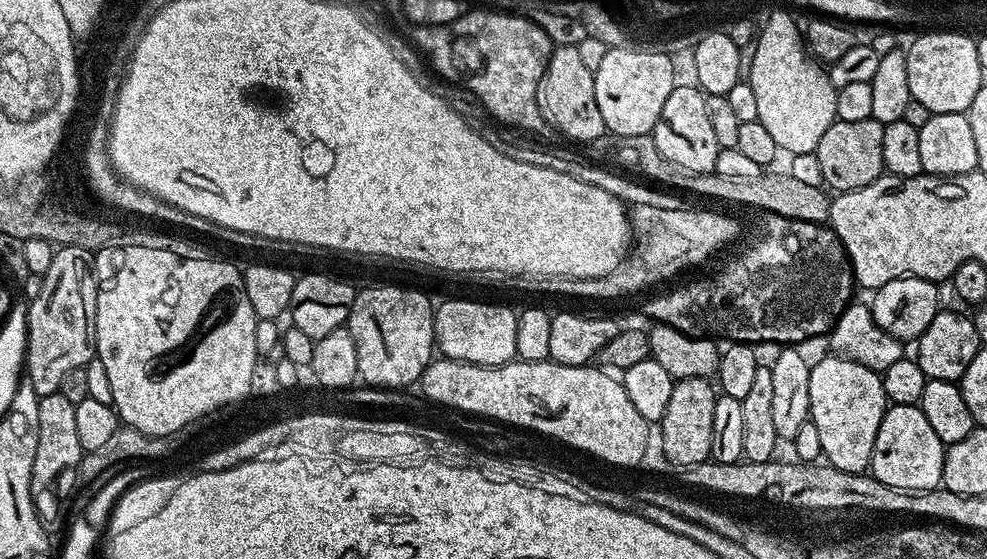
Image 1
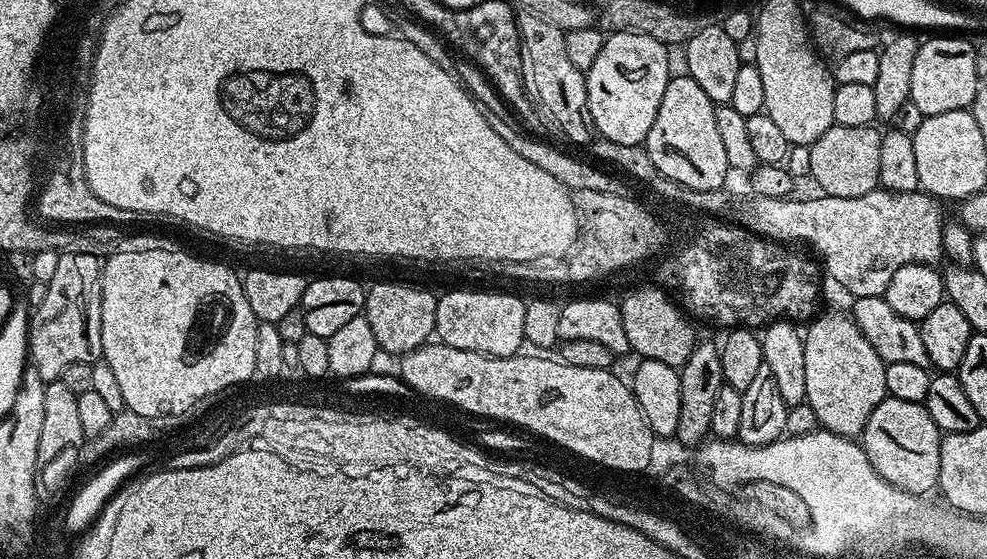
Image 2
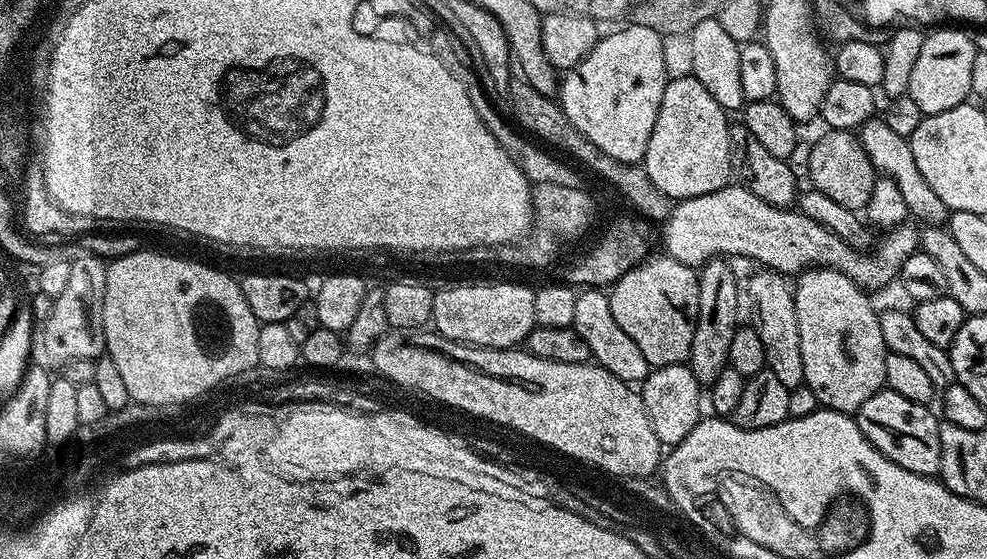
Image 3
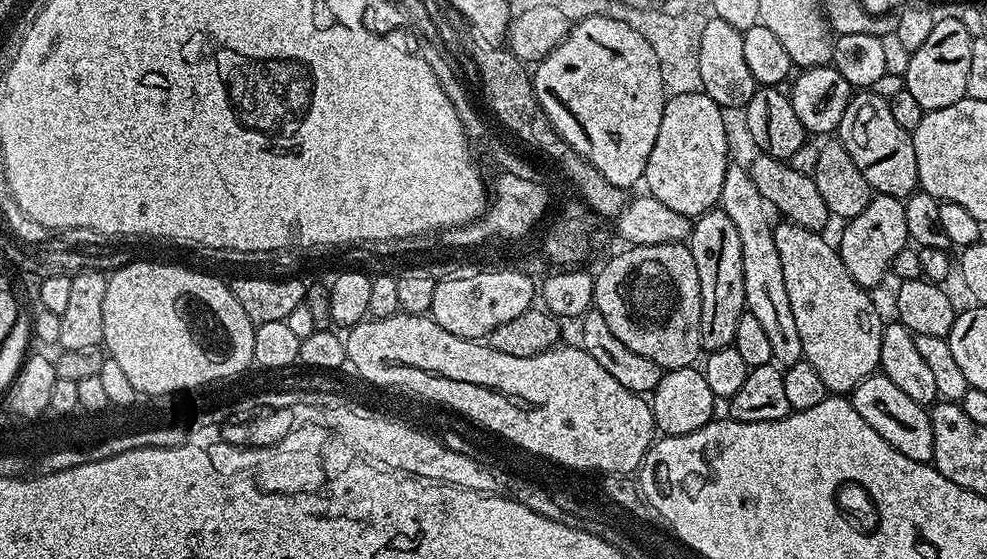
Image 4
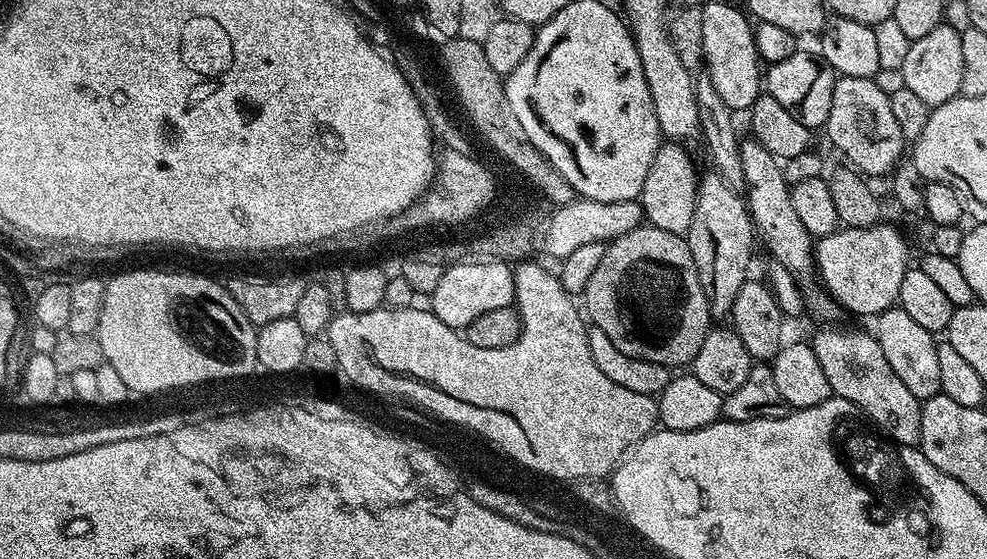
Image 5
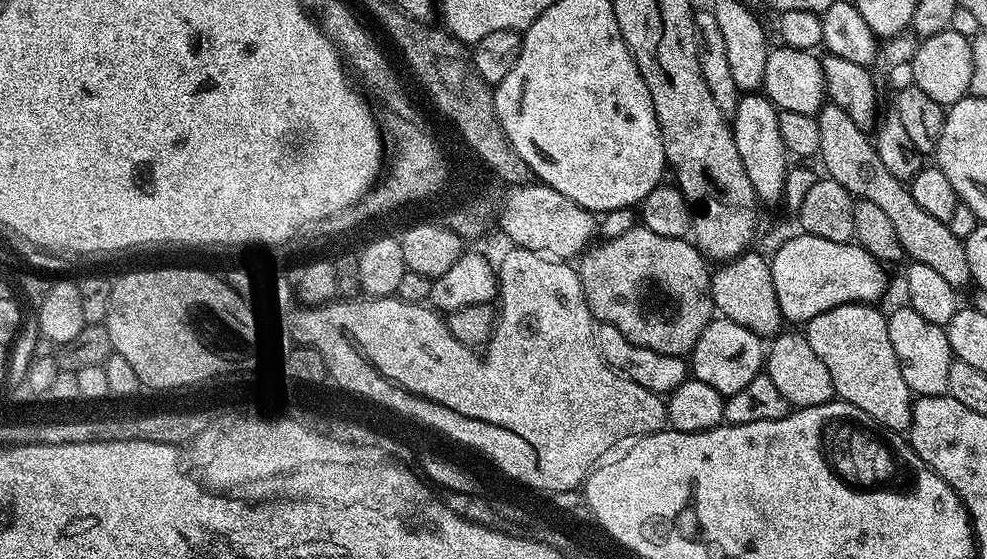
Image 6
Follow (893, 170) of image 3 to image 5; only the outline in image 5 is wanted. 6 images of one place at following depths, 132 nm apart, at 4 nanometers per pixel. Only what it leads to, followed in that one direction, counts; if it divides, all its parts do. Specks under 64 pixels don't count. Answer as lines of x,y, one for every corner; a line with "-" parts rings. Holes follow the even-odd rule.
849,76
837,79
834,98
830,101
827,132
829,142
848,159
845,161
868,178
887,177
906,152
904,135
890,110
890,95
883,93
873,79

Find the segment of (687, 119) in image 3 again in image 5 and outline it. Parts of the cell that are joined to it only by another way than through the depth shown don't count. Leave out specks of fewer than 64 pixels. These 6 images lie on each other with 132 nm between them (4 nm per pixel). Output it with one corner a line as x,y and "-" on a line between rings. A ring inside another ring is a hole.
664,142
654,154
654,162
650,162
650,170
646,173
646,182
642,182
642,190
638,197
643,219
651,227
658,230
670,230
670,234
684,236
690,230
690,221
694,219
694,206
700,185
700,176
696,172
696,164
680,142

